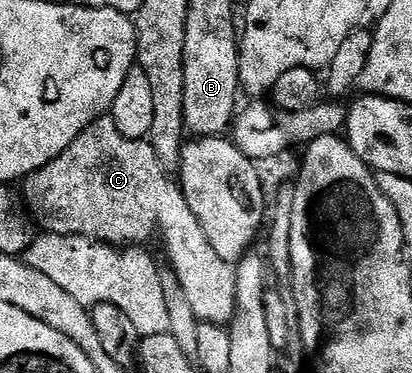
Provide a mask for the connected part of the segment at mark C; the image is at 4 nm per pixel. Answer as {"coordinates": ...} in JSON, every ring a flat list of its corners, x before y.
{"coordinates":[[101,118,93,122,90,127,82,134,78,134,78,138,74,138,74,142,70,142,70,146,66,146,66,150,62,150,62,154,58,158,51,160,46,166,39,168,34,174,24,177,22,187,24,187,23,203,28,203,27,211,30,213,31,219,41,224,45,233,62,236,84,236,86,239,99,241,101,244,113,246,144,246,146,242,155,234,156,228,160,231,160,236,164,239,164,252,168,255,170,263,170,271,178,278,178,282,182,288,182,294,186,296,186,302,190,304,190,310,196,315,197,321,205,324,216,324,224,326,232,319,232,315,236,312,236,278,233,269,224,263,222,258,218,258,218,254,214,254,214,250,210,246,210,242,206,242,204,231,198,226,198,222,194,218,194,214,190,210,190,206,184,200,184,193,180,191,175,183,168,181,169,173,158,162,158,156,154,154,154,146,147,139,128,140,116,128,111,118]]}

